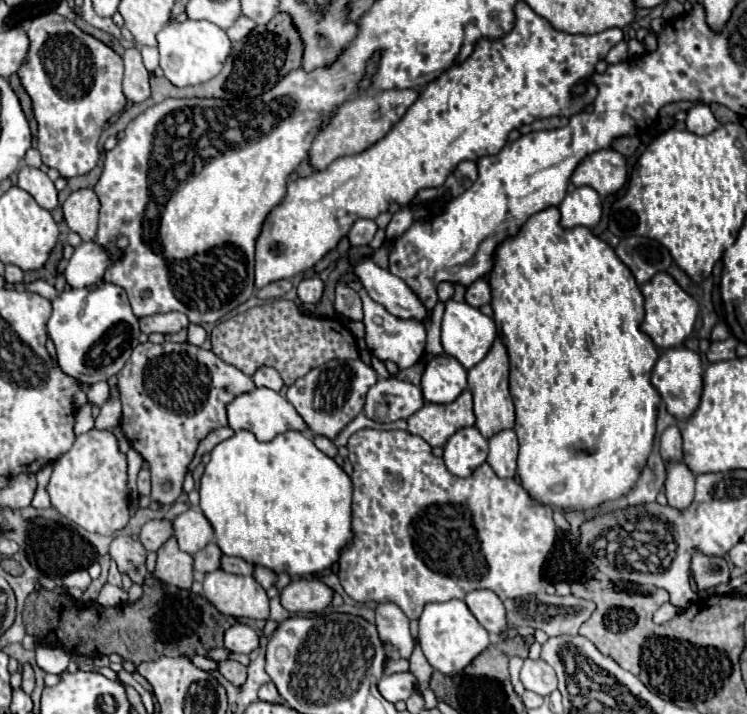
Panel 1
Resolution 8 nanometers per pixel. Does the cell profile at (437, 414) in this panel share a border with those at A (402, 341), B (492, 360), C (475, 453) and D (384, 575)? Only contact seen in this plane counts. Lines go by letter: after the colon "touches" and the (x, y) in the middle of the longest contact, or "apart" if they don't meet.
A: apart
B: touches (472, 405)
C: touches (455, 432)
D: touches (420, 438)

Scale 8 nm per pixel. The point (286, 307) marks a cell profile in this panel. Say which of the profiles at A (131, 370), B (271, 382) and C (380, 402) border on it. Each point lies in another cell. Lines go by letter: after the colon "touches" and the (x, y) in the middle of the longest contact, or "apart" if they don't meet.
A: touches (230, 364)
B: touches (274, 368)
C: apart

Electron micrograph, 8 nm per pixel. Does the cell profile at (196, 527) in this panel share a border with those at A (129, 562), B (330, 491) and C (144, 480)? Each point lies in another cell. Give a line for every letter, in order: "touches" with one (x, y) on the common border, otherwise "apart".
A: apart
B: touches (208, 520)
C: apart

